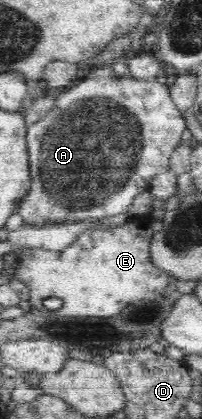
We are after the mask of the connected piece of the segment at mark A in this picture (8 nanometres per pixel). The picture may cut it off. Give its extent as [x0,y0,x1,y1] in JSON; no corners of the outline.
[16,64,186,226]

